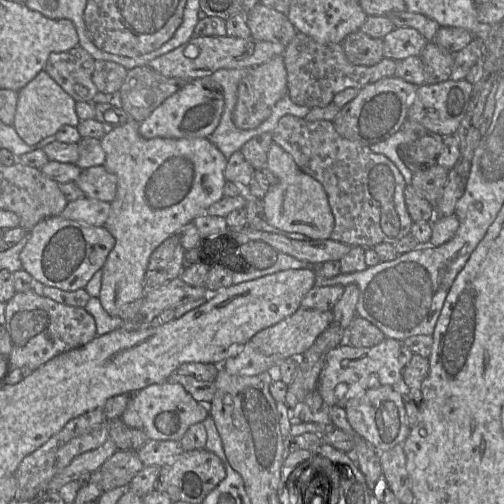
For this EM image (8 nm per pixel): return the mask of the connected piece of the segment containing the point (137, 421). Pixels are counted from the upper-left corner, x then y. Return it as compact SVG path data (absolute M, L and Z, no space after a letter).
M165 381L149 385L130 395L121 419L128 427L143 430L148 440L180 441L191 425L203 423L210 415L208 406L194 400L180 384Z

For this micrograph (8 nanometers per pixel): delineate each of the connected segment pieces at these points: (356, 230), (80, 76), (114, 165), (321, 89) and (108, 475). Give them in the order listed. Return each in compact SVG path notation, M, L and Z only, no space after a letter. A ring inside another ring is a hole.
M287 114L271 134L273 142L292 156L298 168L323 186L334 217L329 239L373 248L380 243L394 245L410 233L413 221L404 199L406 182L386 156L342 137L333 122L326 120L307 121Z
M81 46L51 53L44 70L76 102L92 102L98 89L92 81L96 60Z
M129 120L126 124L119 126L112 130L107 130L103 138L100 140L102 149L105 152L106 159L104 163L105 169L116 175L117 177L117 191L114 200L110 204L110 213L105 222L104 227L112 234L115 238L115 246L109 253L104 266L102 267L102 283L99 295L99 300L101 302L104 310L111 316L117 317L118 312L121 308L139 298L144 297L145 294L145 273L147 270L149 258L153 251L159 247L166 239L173 236L175 232L183 227L184 225L194 221L198 216L206 214L207 209L215 202L219 201L224 197L224 185L225 176L224 170L227 165L226 157L223 153L212 144L208 138L151 138L146 139L142 137L139 133L139 124L133 120Z
M297 32L286 46L283 59L290 99L295 104L308 108L327 106L336 94L347 88L361 89L382 78L394 76L399 62L384 57L373 66L353 65L346 58L341 43L318 43L301 32Z
M117 450L100 467L103 492L125 486L144 468L137 450Z

